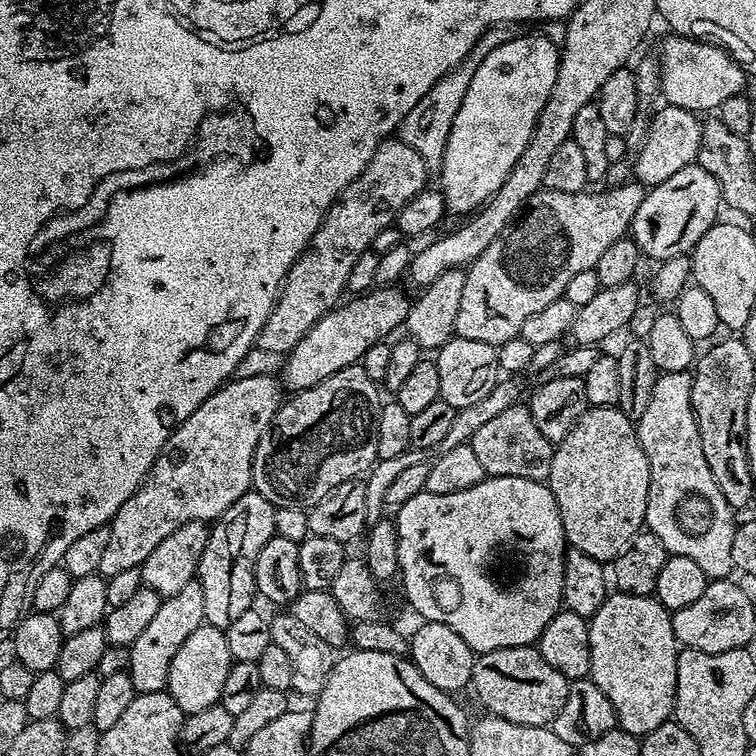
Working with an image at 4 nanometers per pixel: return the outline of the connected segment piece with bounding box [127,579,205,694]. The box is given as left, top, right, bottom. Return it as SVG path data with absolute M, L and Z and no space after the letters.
M199 579L192 580L178 594L165 596L158 606L158 614L146 625L146 630L138 634L138 638L128 648L129 664L127 668L130 682L134 682L137 694L154 694L163 692L168 687L170 678L170 662L174 662L174 654L198 626L205 623L204 603L202 602L202 586Z

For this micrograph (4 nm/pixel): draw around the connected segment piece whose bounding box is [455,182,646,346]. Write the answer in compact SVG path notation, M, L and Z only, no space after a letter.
M625 182L607 190L609 192L555 192L544 188L528 199L523 212L504 235L494 238L479 258L467 265L468 277L462 290L462 303L458 305L455 335L497 346L510 342L510 338L520 334L522 322L526 322L530 314L564 295L574 274L595 268L599 256L610 247L610 242L618 242L631 229L632 219L638 206L642 206L646 188L639 182Z

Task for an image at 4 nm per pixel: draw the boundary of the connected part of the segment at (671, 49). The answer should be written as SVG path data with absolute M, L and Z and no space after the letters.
M669 35L669 40L660 48L658 67L660 69L660 92L667 103L678 106L682 110L690 110L697 114L708 114L711 110L718 110L726 98L734 98L745 91L744 80L746 73L737 60L732 59L723 48L703 40L693 40L687 36Z

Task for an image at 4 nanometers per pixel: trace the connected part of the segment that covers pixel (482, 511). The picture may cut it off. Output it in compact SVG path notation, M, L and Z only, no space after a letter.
M488 476L482 482L470 486L466 490L458 490L454 494L430 494L420 492L404 504L395 509L394 523L398 538L398 569L399 579L404 579L404 592L412 603L412 608L421 617L421 621L433 620L442 626L450 626L466 646L470 646L473 653L483 654L493 652L499 648L526 648L539 641L542 630L554 618L554 614L562 608L562 570L564 569L564 554L566 541L562 514L558 510L558 502L554 502L554 494L547 483L526 478L506 478L505 476Z

